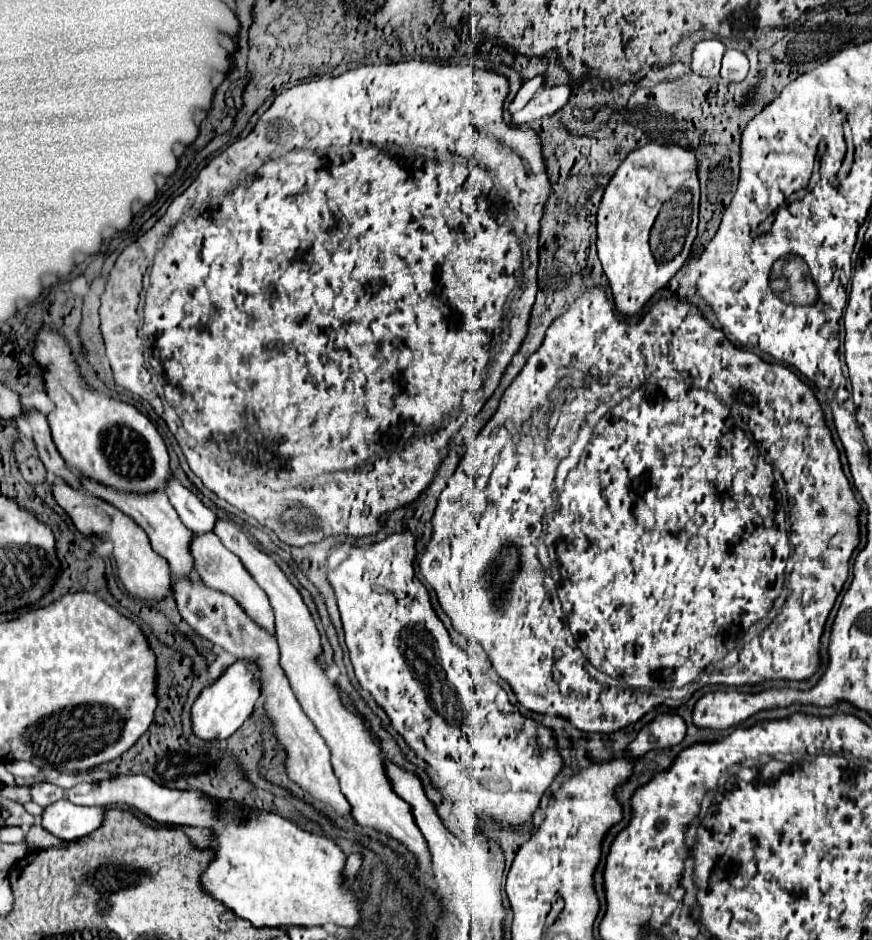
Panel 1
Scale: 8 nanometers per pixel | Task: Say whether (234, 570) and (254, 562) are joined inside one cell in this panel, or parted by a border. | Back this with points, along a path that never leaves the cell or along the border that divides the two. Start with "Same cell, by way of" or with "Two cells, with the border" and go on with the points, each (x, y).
Two cells, with the border (213, 532), (220, 538), (224, 547), (242, 561), (244, 567), (254, 578), (254, 581), (258, 583), (268, 596), (275, 615), (275, 634)

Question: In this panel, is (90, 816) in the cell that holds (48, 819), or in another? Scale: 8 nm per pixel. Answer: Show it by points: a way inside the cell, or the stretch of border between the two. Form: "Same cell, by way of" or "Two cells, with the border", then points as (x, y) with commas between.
Same cell, by way of (64, 815)

